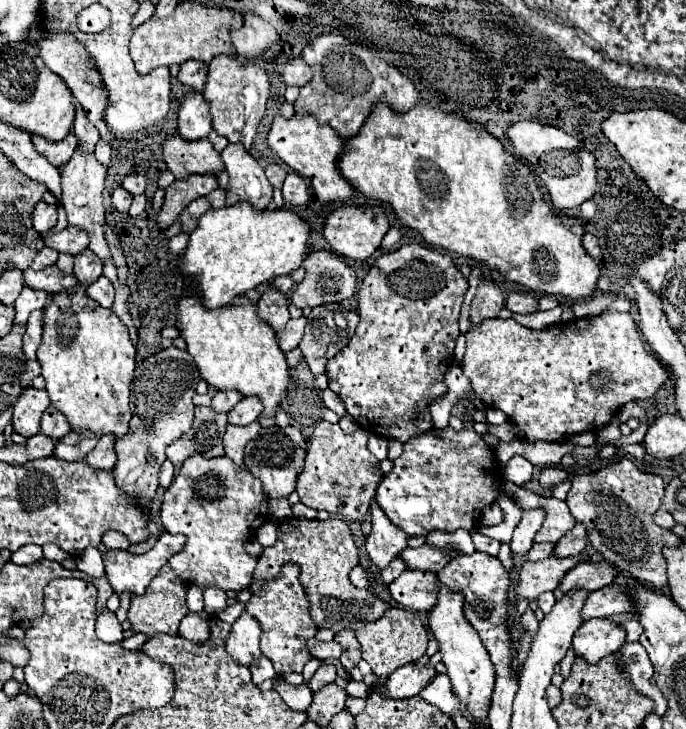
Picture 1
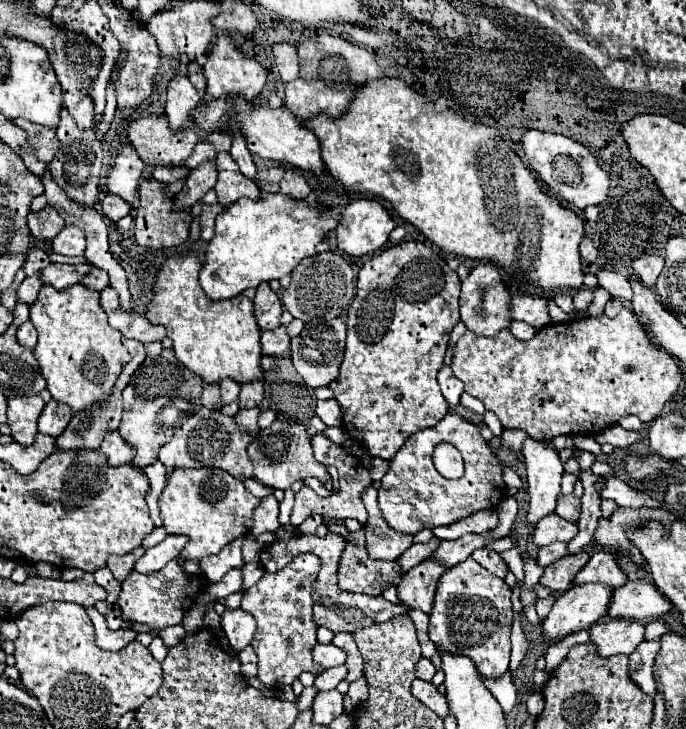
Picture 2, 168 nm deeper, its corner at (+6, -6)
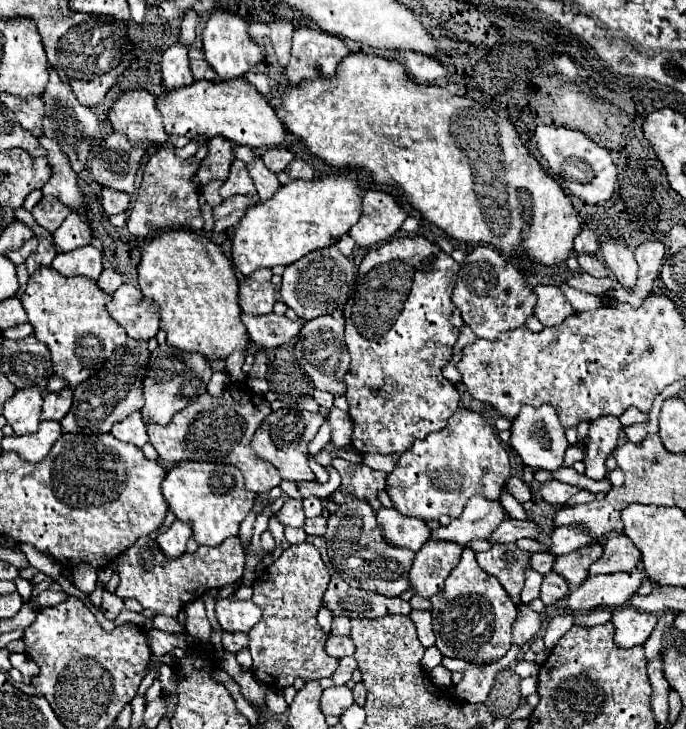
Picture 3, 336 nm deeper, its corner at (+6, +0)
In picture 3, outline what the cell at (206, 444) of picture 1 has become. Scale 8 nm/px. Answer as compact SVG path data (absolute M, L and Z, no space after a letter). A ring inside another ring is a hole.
M230 384L222 396L210 396L208 392L202 394L194 404L186 406L182 412L174 416L174 420L162 428L158 424L148 424L148 436L152 446L158 450L160 458L166 462L214 462L214 464L232 464L236 466L246 482L246 490L250 492L266 492L282 482L278 470L272 464L260 462L252 448L250 440L262 420L270 414L270 402L264 396L256 396L248 392L246 386Z

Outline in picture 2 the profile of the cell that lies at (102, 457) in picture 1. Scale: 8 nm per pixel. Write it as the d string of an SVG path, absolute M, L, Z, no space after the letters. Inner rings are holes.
M118 430L106 434L100 450L108 456L108 464L110 464L110 466L128 464L128 462L134 458L134 448L132 448L124 438L120 438Z

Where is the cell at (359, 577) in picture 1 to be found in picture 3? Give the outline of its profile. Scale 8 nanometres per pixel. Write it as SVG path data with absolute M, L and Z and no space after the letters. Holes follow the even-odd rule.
M346 500L328 520L326 530L328 556L334 570L352 586L370 590L382 596L400 596L408 590L408 572L412 568L414 552L386 544L378 532L374 510L360 500Z

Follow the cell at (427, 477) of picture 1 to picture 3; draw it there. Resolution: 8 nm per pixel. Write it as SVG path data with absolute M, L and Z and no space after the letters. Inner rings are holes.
M458 408L446 428L424 440L416 440L410 450L402 452L398 464L386 478L386 492L394 502L394 510L402 516L416 516L420 520L438 520L440 516L456 518L476 494L486 500L498 500L508 476L508 452L498 444L486 418Z

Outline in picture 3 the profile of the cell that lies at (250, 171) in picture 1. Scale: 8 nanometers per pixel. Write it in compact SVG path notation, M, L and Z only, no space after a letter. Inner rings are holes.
M234 160L232 162L232 168L230 168L230 176L226 178L226 182L222 184L220 188L220 196L226 198L226 196L234 196L234 194L244 194L244 196L250 196L250 198L258 198L256 194L256 188L246 172L246 164L242 160Z

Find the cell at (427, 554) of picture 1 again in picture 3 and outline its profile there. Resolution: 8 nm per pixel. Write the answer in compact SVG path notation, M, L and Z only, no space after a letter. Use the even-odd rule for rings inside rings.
M504 520L500 522L500 526L490 534L490 542L496 544L504 544L504 542L516 542L518 538L532 538L536 540L538 538L538 532L536 532L536 526L526 520L526 522L520 522L520 520Z

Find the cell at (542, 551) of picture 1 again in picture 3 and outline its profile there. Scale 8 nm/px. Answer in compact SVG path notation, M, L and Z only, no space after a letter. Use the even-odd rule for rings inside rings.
M556 528L550 536L550 554L562 556L570 554L592 542L592 536L584 534L580 528Z

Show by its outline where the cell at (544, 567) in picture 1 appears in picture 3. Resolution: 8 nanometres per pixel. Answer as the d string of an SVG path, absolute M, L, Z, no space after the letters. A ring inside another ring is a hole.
M598 542L594 544L588 544L572 554L566 554L566 556L558 556L554 560L554 568L552 572L560 574L562 578L566 578L568 584L576 586L576 584L582 584L582 580L588 576L588 566L598 560L598 554L602 554L602 546Z

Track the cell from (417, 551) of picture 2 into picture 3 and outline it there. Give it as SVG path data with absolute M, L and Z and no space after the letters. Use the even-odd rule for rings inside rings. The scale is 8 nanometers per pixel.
M472 496L464 508L464 512L450 520L448 526L432 530L430 538L434 542L456 542L466 544L466 540L486 540L490 536L490 528L498 524L498 520L508 518L502 510L500 502L484 500L482 496Z

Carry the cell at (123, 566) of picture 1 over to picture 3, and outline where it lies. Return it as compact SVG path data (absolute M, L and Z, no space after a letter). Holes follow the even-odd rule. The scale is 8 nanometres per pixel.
M176 520L166 532L162 532L156 538L156 544L168 560L174 560L186 552L186 542L190 540L190 536L192 536L190 524Z

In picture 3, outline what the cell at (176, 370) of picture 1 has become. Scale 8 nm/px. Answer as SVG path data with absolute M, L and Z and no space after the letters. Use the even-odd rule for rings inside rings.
M164 344L164 350L158 348L154 354L150 354L148 372L146 372L146 378L142 380L142 396L144 396L144 406L140 410L142 420L146 424L156 422L156 424L168 426L172 416L178 410L186 408L200 394L206 392L206 384L208 384L210 376L212 376L212 368L204 360L204 356L184 354L184 352L178 352L176 348L170 348Z

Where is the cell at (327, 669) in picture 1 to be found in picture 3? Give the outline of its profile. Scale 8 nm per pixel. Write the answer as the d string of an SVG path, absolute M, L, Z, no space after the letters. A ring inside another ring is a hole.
M342 658L340 660L340 664L338 664L338 668L334 670L334 674L332 674L332 680L334 680L334 684L336 686L340 686L340 684L346 684L350 678L352 678L352 670L356 668L358 664L356 664L356 660L354 658Z

